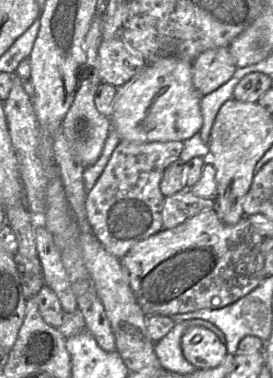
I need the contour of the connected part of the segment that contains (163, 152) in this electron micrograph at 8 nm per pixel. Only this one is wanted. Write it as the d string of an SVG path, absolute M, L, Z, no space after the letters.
M121 140L119 144L114 149L106 167L104 168L102 174L98 178L94 187L89 193L87 193L86 199L86 214L88 222L92 227L92 232L97 237L99 242L104 246L107 252L109 252L114 257L121 259L135 244L150 237L151 235L159 232L162 228L162 209L164 205L165 196L160 190L160 180L164 171L164 168L168 163L179 159L179 156L183 149L182 141L169 141L169 142L147 142L147 143L134 143L127 140Z

